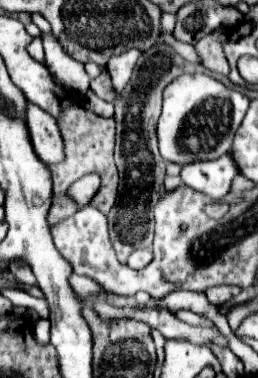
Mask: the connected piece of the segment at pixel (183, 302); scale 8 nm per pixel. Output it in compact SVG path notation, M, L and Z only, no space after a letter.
M176 290L176 292L168 294L166 298L157 300L154 305L170 308L172 312L178 312L178 310L192 310L192 312L204 316L204 318L210 318L210 320L218 326L218 330L222 330L224 336L228 336L228 332L232 332L228 320L226 320L224 316L220 316L220 314L218 314L218 308L214 308L214 306L206 300L204 292Z

